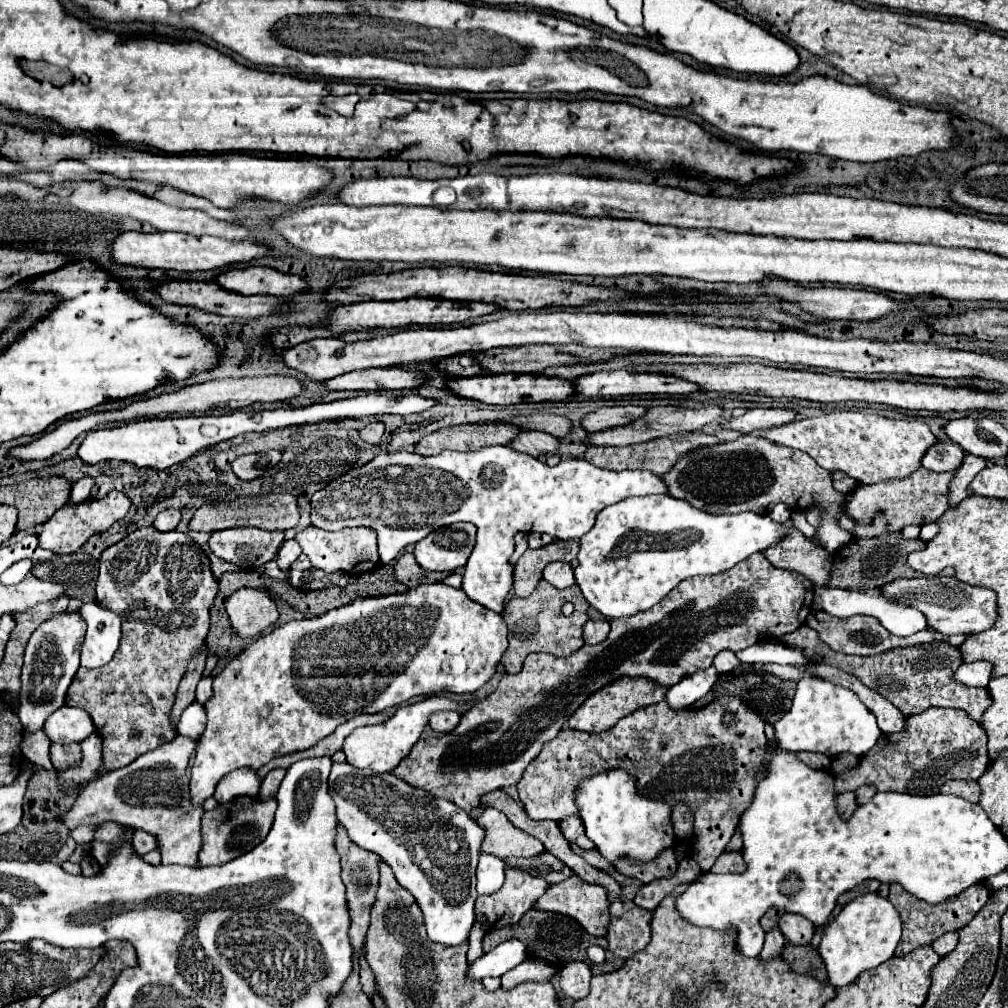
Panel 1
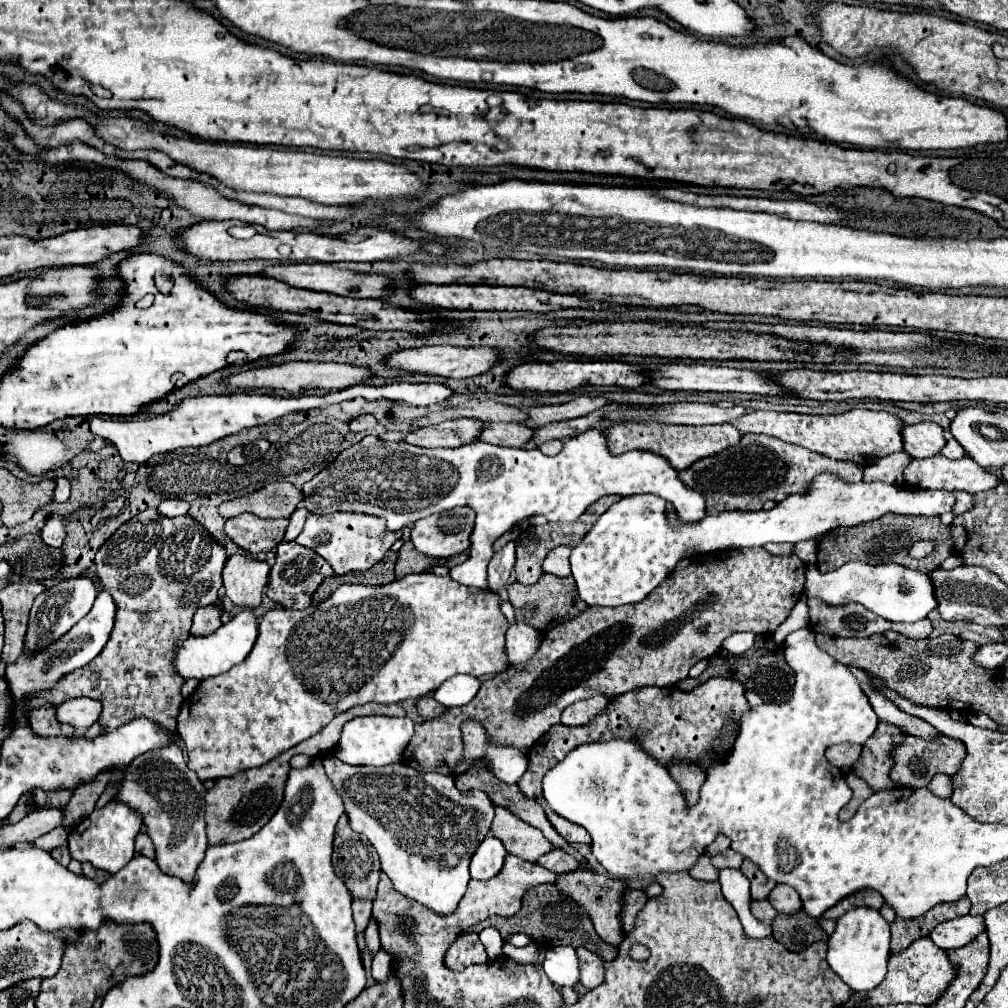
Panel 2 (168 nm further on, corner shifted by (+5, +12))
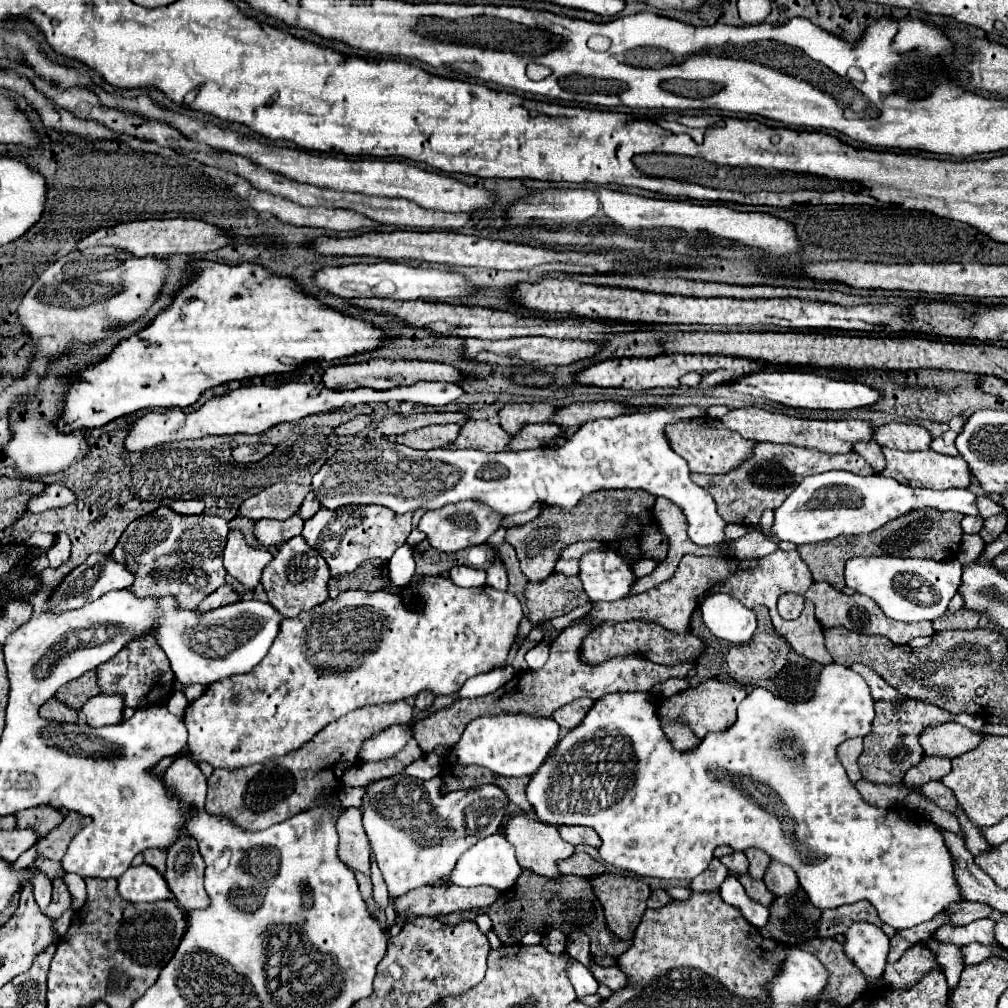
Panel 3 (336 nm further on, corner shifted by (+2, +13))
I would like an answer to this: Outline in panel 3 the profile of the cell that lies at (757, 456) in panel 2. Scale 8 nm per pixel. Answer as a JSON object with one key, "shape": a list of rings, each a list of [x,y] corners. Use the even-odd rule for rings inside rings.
{"shape":[[[757,444],[755,456],[751,456],[751,460],[747,460],[747,464],[739,466],[735,472],[729,472],[723,476],[691,474],[691,480],[713,496],[717,504],[717,514],[727,524],[757,526],[761,520],[761,514],[765,510],[777,510],[805,476],[813,476],[829,470],[845,470],[859,476],[875,474],[873,468],[855,452],[827,454],[827,452],[807,450],[799,446],[787,446],[787,444]]]}

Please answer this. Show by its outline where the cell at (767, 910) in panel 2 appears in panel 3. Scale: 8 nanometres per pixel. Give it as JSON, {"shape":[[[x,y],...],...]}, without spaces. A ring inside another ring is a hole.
{"shape":[[[737,874],[737,878],[739,878],[739,882],[743,884],[743,888],[745,888],[745,892],[749,894],[749,898],[753,898],[755,902],[759,902],[759,904],[763,904],[763,906],[769,906],[771,900],[775,898],[773,892],[765,886],[763,880],[755,880],[755,878],[751,878],[749,874]]]}

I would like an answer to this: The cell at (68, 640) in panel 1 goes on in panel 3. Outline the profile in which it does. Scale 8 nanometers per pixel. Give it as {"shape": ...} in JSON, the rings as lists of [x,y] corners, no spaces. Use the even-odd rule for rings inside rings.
{"shape":[[[91,554],[81,566],[77,566],[73,572],[69,572],[61,584],[57,586],[57,590],[53,592],[53,596],[49,598],[49,610],[51,612],[65,612],[65,610],[75,610],[81,608],[87,602],[97,600],[99,596],[103,596],[105,592],[111,590],[121,590],[121,588],[129,588],[135,580],[129,564],[125,562],[115,562],[109,560],[109,554]]]}

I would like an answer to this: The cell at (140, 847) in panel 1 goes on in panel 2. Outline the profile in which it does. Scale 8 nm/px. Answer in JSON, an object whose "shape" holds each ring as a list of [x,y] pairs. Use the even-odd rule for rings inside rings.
{"shape":[[[142,831],[136,835],[136,851],[140,851],[142,855],[154,859],[154,845],[152,845],[152,839],[150,839],[146,833],[142,833]]]}

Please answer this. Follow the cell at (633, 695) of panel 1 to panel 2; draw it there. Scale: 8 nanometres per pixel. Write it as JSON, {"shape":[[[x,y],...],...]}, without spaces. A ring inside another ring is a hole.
{"shape":[[[602,693],[590,697],[590,699],[582,699],[582,701],[576,701],[574,705],[566,707],[564,709],[564,715],[562,715],[562,723],[564,725],[586,725],[590,723],[596,715],[600,715],[606,707],[608,707],[610,699]]]}

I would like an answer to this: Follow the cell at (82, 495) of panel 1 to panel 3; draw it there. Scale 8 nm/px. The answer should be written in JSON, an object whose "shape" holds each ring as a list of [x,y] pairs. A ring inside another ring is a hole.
{"shape":[[[51,484],[51,486],[45,486],[45,490],[37,496],[33,496],[29,502],[27,502],[27,512],[33,512],[33,514],[39,514],[43,510],[49,510],[49,508],[59,508],[59,506],[67,506],[73,502],[73,492],[61,484]]]}

